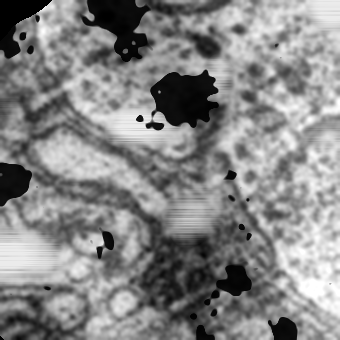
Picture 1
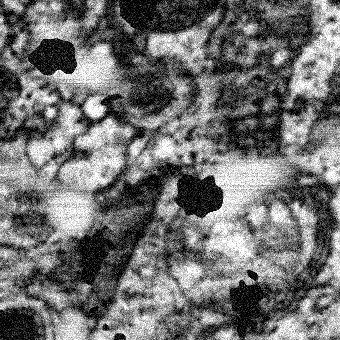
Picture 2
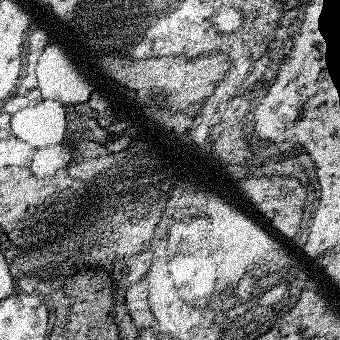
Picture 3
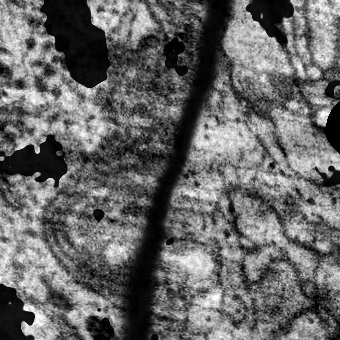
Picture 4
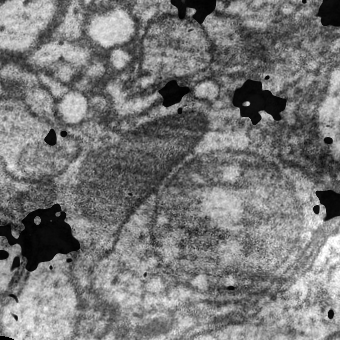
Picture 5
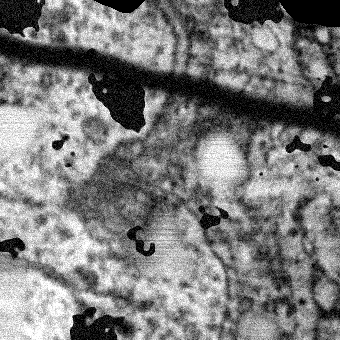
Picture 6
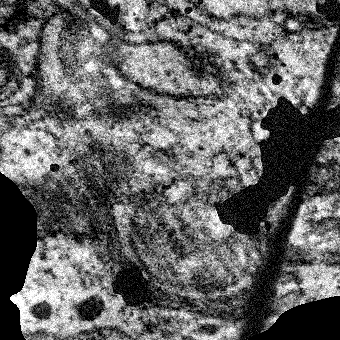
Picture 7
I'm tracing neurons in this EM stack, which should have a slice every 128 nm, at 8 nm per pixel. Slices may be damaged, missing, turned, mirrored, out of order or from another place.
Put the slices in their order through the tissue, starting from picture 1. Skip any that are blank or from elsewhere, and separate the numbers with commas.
1, 6, 4, 7, 2, 5, 3

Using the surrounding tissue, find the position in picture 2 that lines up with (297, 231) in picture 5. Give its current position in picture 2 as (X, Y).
(307, 240)

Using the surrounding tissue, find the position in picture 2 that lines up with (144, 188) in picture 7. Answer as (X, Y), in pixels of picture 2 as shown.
(171, 271)

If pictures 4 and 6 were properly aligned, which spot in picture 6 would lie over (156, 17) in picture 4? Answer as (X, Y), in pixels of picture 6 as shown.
(162, 43)

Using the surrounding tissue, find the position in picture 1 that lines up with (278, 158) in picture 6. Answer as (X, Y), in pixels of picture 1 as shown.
(128, 228)

